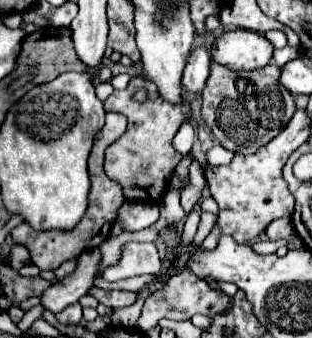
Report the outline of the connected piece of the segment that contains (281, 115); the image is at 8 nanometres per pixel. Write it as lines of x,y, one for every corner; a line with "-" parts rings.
210,62
210,76
202,90
202,120
212,130
214,138
232,152
254,154
258,148
276,138
290,122
296,104
292,94
278,82
280,68
264,66
252,72
232,72
216,62

